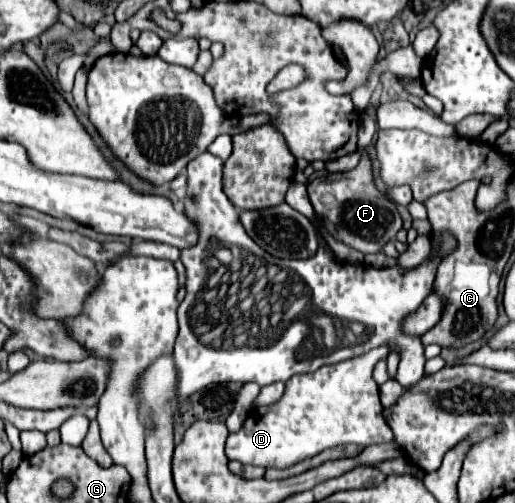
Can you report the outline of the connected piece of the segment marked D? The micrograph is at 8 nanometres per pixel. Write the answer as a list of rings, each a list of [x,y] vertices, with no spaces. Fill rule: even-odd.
[[[382,345],[360,357],[324,365],[314,373],[294,375],[294,379],[286,381],[286,391],[280,401],[254,409],[244,421],[242,429],[228,437],[228,459],[236,459],[244,465],[286,469],[304,461],[306,457],[318,455],[328,447],[346,443],[360,447],[390,443],[392,431],[382,417],[378,383],[374,383],[372,377],[374,365],[380,359],[386,359],[388,353],[390,345]]]

